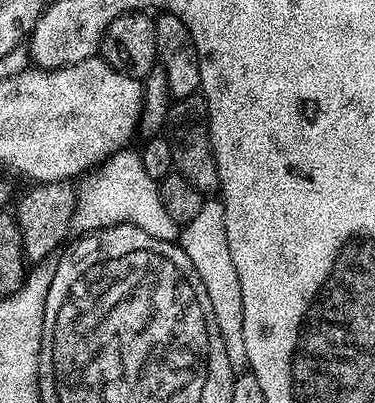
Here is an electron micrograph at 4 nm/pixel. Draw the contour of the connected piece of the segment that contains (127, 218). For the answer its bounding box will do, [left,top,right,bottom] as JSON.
[73,150,180,241]

